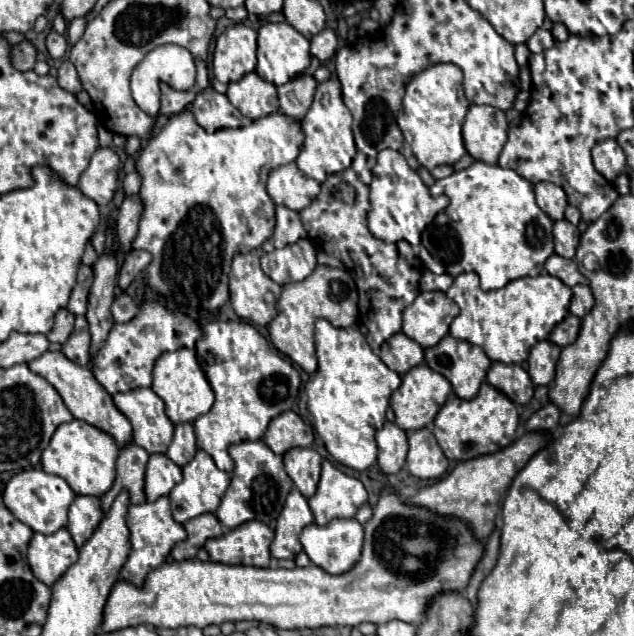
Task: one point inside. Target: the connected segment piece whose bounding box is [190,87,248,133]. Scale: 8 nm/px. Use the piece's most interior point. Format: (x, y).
(213, 111)

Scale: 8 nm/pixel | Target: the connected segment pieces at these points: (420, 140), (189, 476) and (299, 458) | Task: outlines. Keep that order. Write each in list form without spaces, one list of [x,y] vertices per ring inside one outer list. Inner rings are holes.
[[[454,63],[430,65],[406,83],[406,95],[402,99],[396,121],[418,163],[426,169],[438,165],[454,165],[466,153],[460,129],[468,111],[468,101],[460,83],[462,71]]]
[[[198,449],[194,459],[182,467],[182,473],[184,473],[184,479],[170,491],[172,517],[178,523],[186,523],[188,519],[198,517],[202,513],[214,513],[218,509],[218,505],[220,505],[220,499],[222,499],[228,483],[230,483],[230,475],[220,471],[214,465],[214,459],[202,449]]]
[[[296,447],[284,453],[284,465],[286,465],[286,473],[288,477],[294,481],[296,489],[310,499],[316,493],[318,481],[320,481],[320,465],[322,465],[322,457],[306,447]]]

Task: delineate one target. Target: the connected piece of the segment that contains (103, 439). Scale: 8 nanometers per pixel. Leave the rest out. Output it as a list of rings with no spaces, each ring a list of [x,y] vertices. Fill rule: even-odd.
[[[74,419],[72,423],[64,423],[56,429],[50,449],[42,453],[42,469],[50,475],[62,477],[76,495],[102,497],[114,483],[118,453],[120,449],[108,433]]]

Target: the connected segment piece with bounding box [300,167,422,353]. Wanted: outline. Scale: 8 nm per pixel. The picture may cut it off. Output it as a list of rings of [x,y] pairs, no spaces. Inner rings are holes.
[[[352,167],[334,173],[322,183],[322,193],[312,201],[310,207],[300,211],[302,225],[308,233],[308,239],[320,247],[324,253],[340,259],[346,269],[352,273],[360,291],[370,297],[368,311],[368,343],[374,353],[380,351],[380,345],[388,341],[394,333],[402,329],[402,311],[418,295],[418,279],[422,275],[422,261],[410,249],[410,257],[404,257],[398,245],[376,239],[366,225],[368,213],[368,183],[362,181],[360,173]],[[332,179],[332,183],[330,183]],[[364,237],[364,239],[358,239]]]

